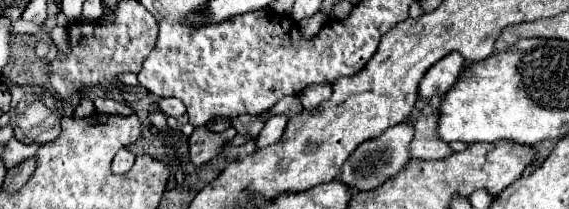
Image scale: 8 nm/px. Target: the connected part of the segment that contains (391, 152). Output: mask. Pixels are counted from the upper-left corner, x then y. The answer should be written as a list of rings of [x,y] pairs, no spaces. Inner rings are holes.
[[[403,122],[397,126],[391,126],[381,136],[371,138],[369,142],[361,142],[357,150],[345,160],[345,166],[341,166],[339,180],[355,190],[375,190],[375,186],[381,186],[395,174],[399,174],[409,164],[409,142],[413,140],[413,128]]]

